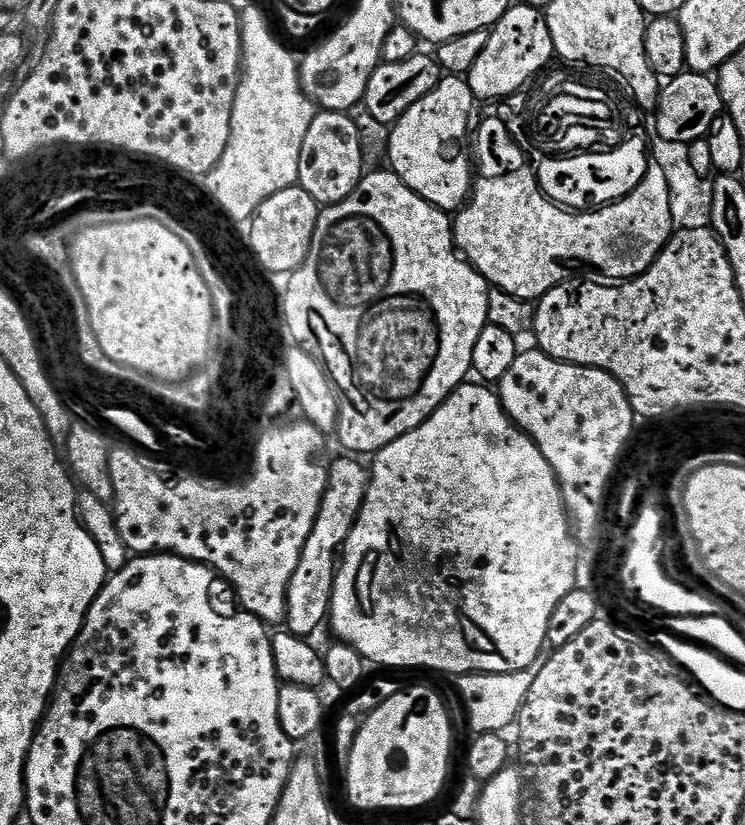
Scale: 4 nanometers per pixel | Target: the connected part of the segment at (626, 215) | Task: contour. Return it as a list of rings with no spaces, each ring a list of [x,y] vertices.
[[[649,163],[646,174],[642,178],[642,182],[632,191],[628,196],[624,196],[620,200],[615,200],[613,204],[605,204],[603,208],[589,210],[586,212],[577,212],[561,208],[560,205],[549,200],[544,195],[543,198],[538,198],[538,194],[534,194],[534,198],[524,198],[524,190],[510,190],[506,194],[490,190],[492,184],[486,182],[496,182],[496,178],[477,179],[472,189],[472,195],[467,204],[459,209],[454,216],[454,235],[456,237],[456,246],[461,256],[468,261],[472,267],[476,268],[488,281],[492,288],[502,290],[506,294],[510,294],[514,298],[522,298],[523,300],[531,300],[538,302],[550,290],[554,290],[559,284],[566,284],[573,279],[574,274],[579,268],[593,268],[596,272],[601,272],[603,279],[608,282],[627,282],[634,279],[636,276],[641,276],[648,267],[658,258],[658,254],[668,244],[668,239],[672,237],[674,225],[672,222],[672,215],[670,214],[670,185],[666,182],[666,174],[658,167],[658,165]]]

